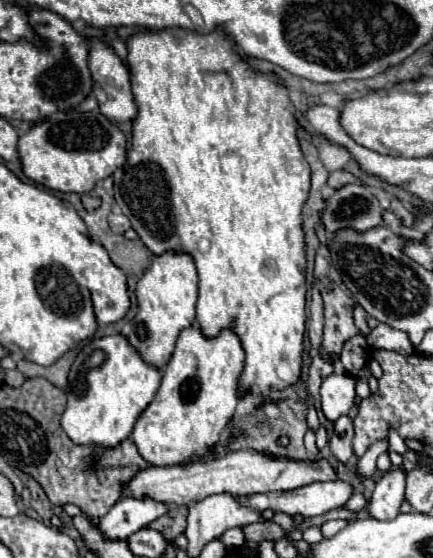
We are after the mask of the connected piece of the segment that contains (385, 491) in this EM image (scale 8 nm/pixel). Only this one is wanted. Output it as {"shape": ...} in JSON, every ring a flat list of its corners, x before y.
{"shape":[[391,468,385,472,369,500,369,514,377,520,395,518,401,512,401,504,405,502,405,484,407,474,403,468]]}

